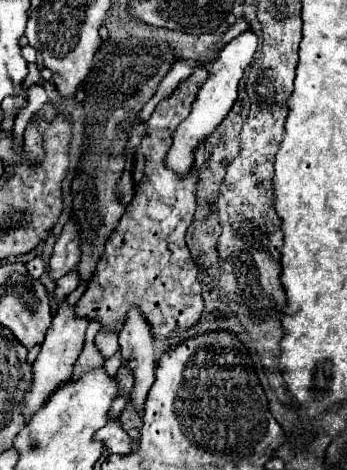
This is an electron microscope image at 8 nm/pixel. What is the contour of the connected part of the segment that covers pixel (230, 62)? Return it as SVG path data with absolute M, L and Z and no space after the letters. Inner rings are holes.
M246 30L242 32L240 36L236 36L232 42L228 42L222 50L220 50L220 56L214 64L208 64L208 80L204 82L204 86L200 88L198 96L196 96L196 102L192 106L192 112L190 116L182 122L182 126L176 130L176 136L174 136L174 142L172 142L172 148L168 152L168 158L166 158L166 164L168 168L176 170L178 174L186 174L188 168L192 168L194 164L194 152L206 142L206 138L218 128L218 124L224 120L224 116L228 114L228 110L232 108L234 100L238 98L238 82L240 78L244 76L244 70L250 66L250 62L254 60L254 54L258 50L258 36L252 32L252 30Z

